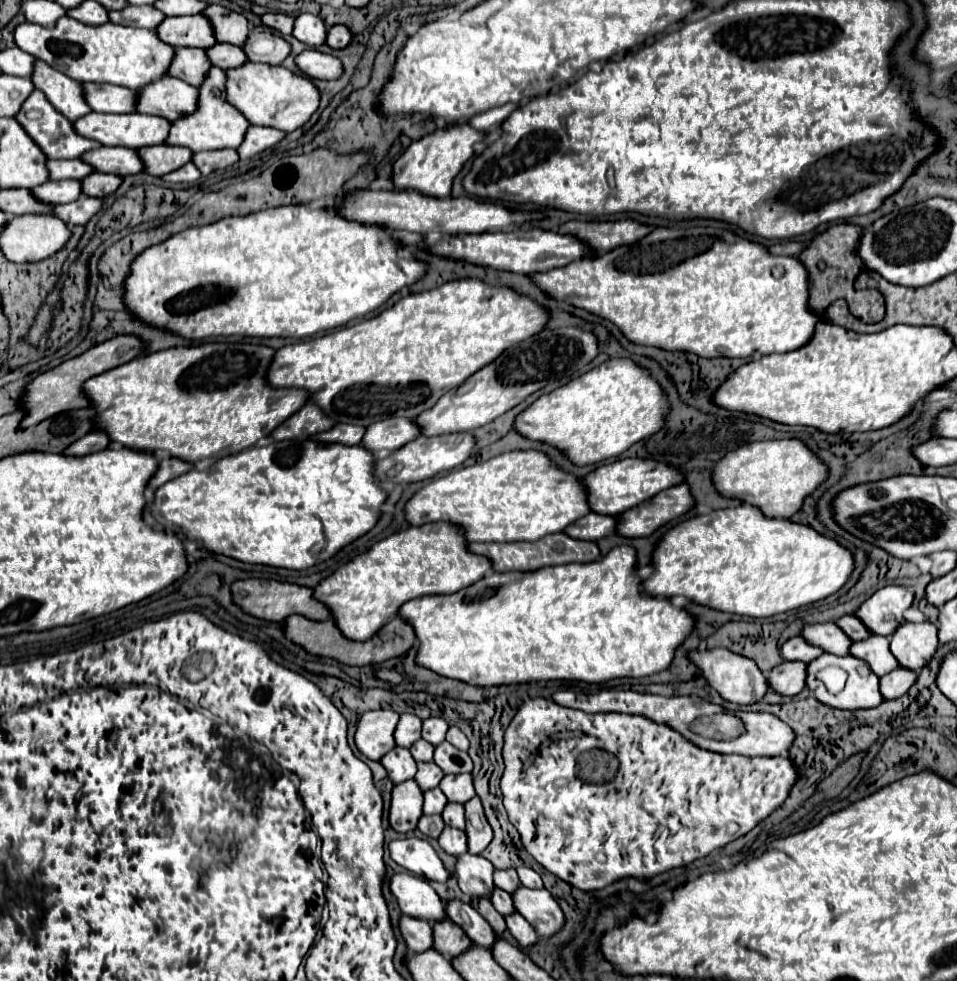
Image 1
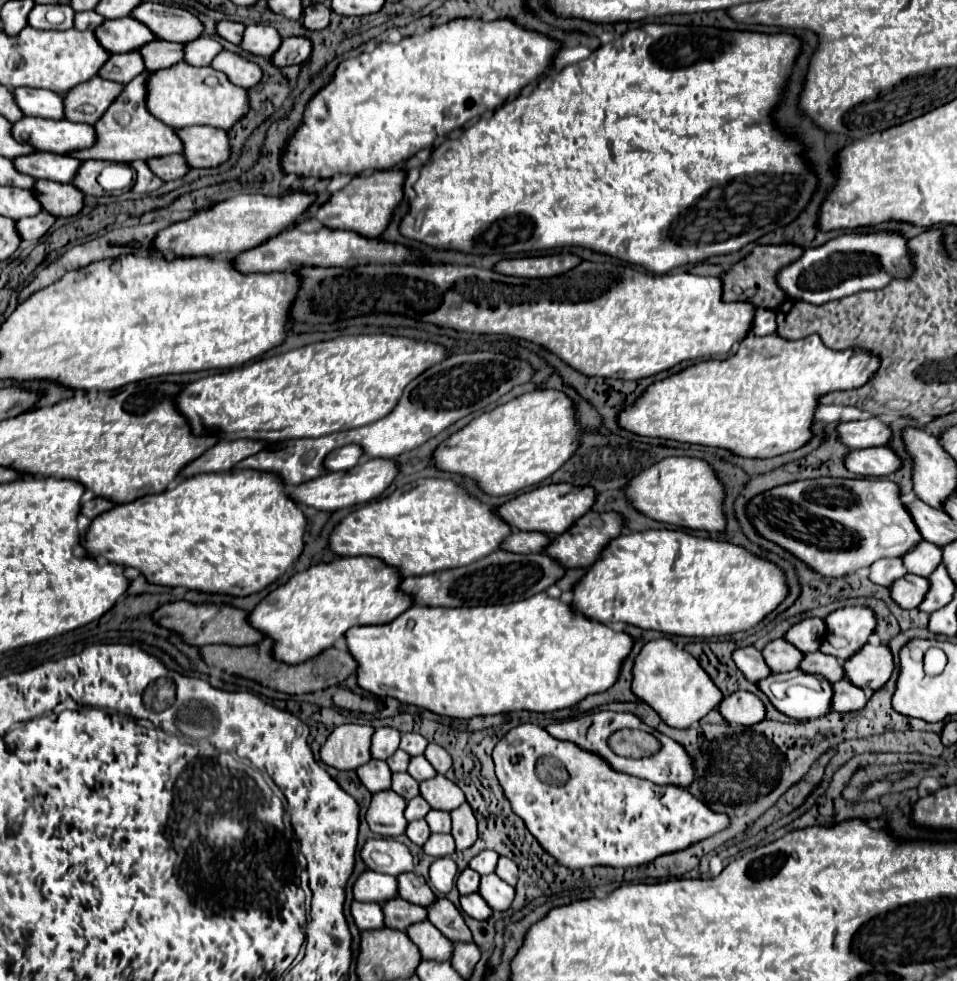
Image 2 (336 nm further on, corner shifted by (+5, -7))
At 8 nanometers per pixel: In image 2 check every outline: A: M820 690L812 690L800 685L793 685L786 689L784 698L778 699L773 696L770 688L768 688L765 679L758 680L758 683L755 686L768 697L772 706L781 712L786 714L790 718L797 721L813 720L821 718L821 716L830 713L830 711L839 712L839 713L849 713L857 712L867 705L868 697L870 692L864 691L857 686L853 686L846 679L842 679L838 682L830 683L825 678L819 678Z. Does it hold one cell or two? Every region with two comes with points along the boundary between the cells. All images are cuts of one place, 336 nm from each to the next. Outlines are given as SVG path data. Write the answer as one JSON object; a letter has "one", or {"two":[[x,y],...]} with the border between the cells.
{"A":{"two":[[831,683],[831,699],[828,706],[831,710]]}}

